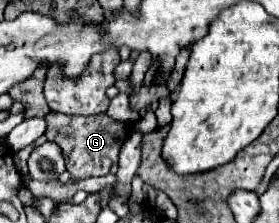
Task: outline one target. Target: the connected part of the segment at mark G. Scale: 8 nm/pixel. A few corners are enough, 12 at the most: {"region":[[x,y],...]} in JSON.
{"region":[[49,112],[45,136],[75,180],[109,174],[127,122]]}

